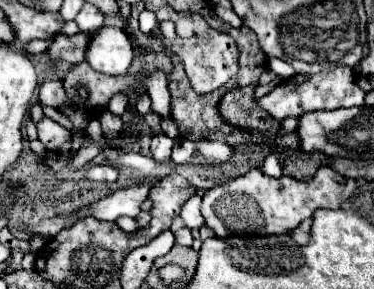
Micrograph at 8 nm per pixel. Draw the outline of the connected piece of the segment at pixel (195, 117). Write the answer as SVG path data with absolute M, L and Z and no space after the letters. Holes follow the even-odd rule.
M180 58L174 60L174 74L170 74L170 92L172 92L172 118L176 120L180 132L188 136L188 140L202 140L202 138L220 140L222 136L238 136L238 130L242 130L242 128L236 128L236 126L230 126L230 124L222 122L222 118L218 114L218 102L220 102L220 98L224 96L226 90L220 88L216 92L198 96L192 90L186 72L182 70ZM190 122L192 122L192 136L190 136Z

